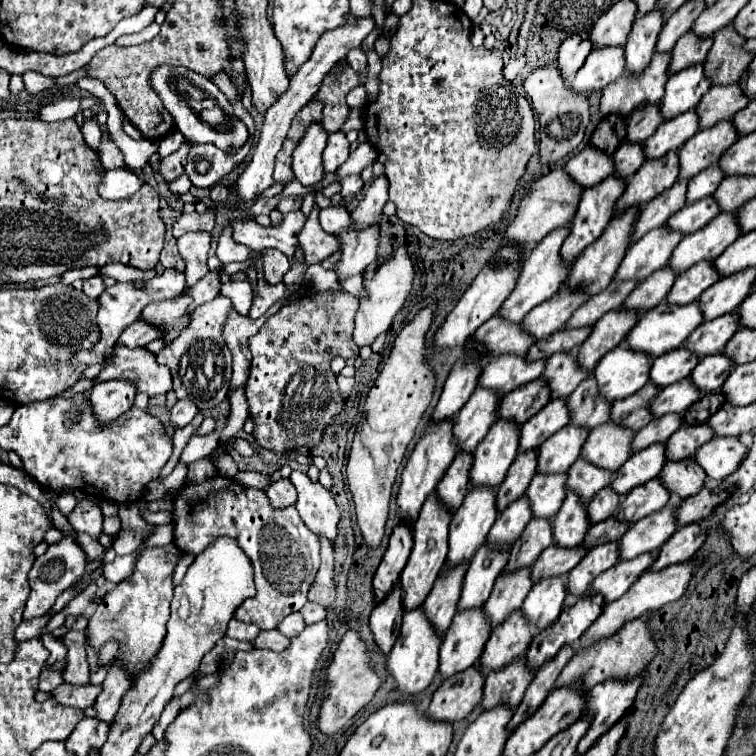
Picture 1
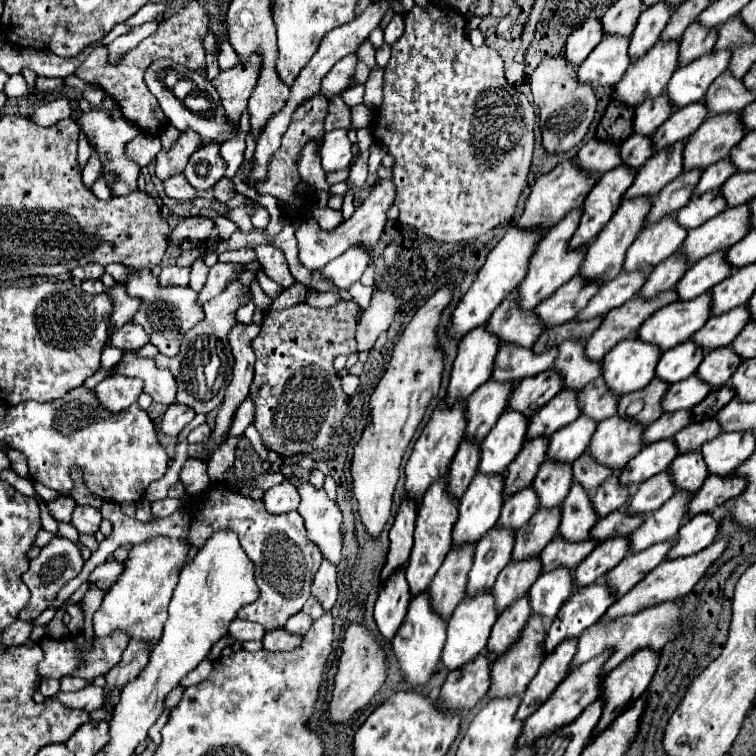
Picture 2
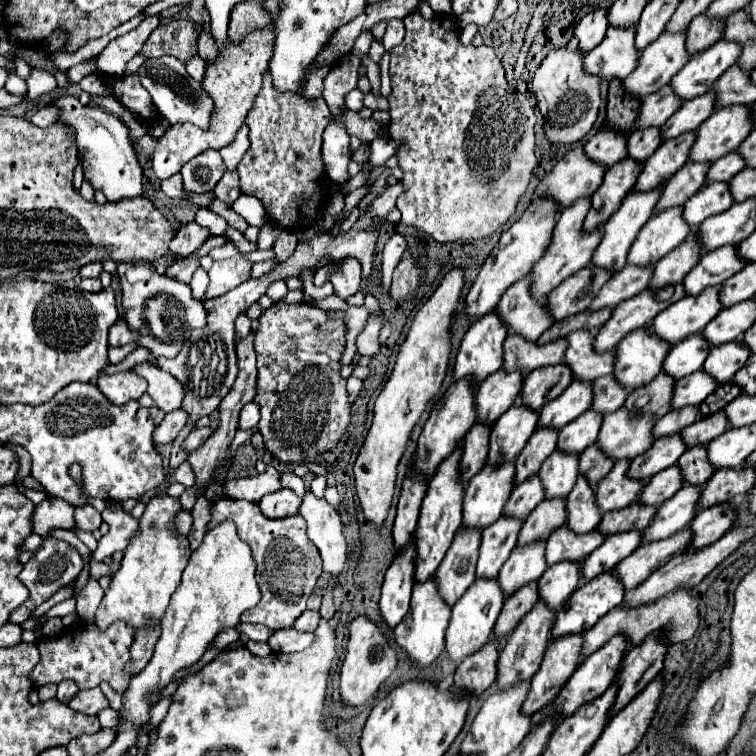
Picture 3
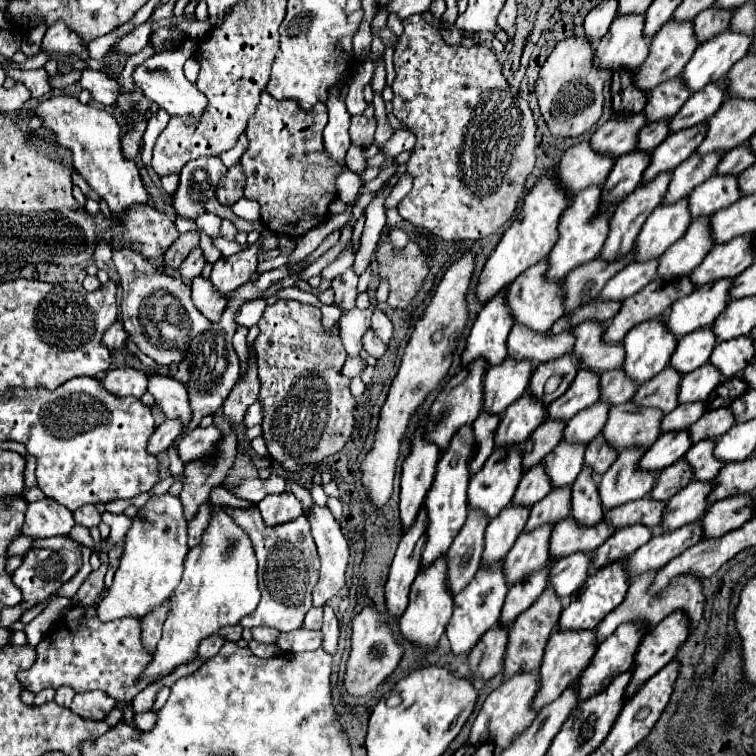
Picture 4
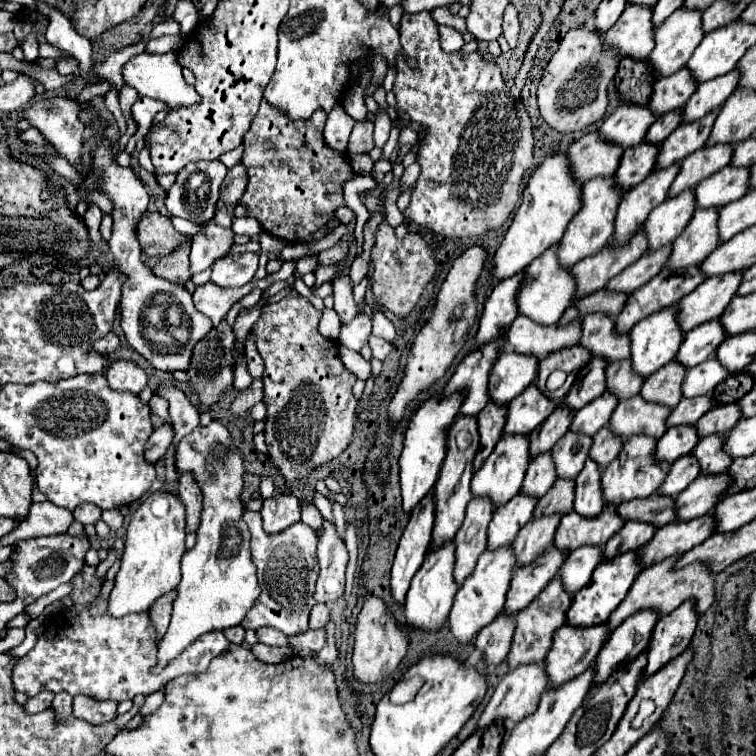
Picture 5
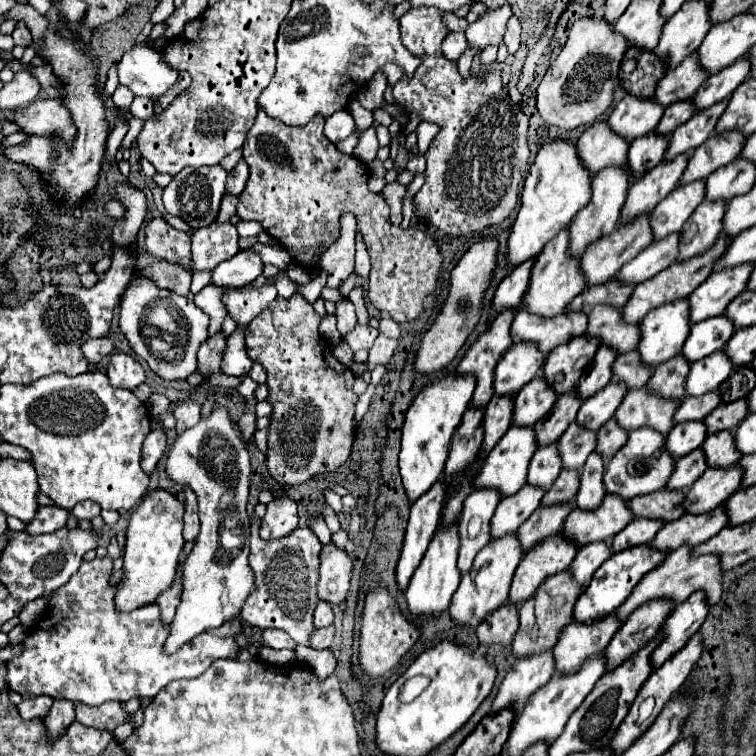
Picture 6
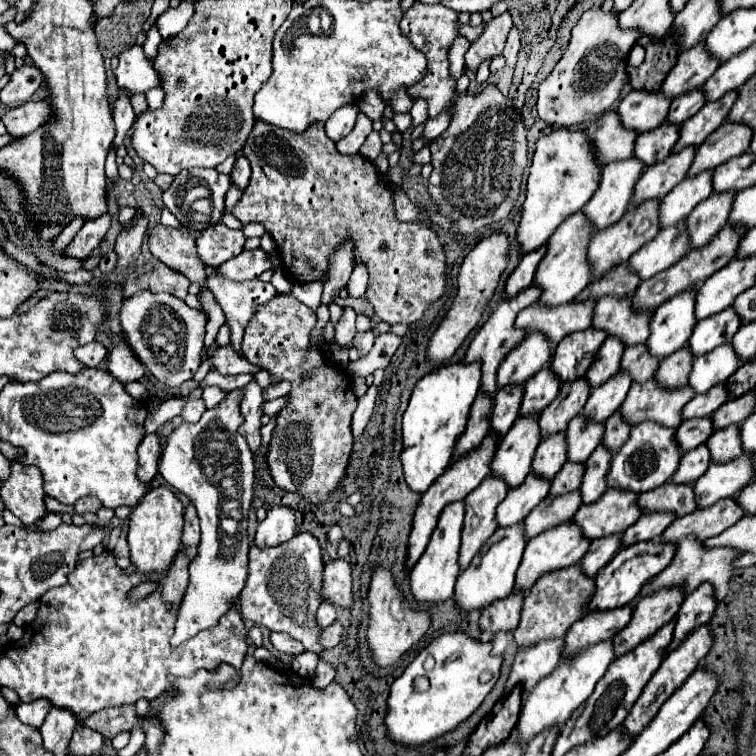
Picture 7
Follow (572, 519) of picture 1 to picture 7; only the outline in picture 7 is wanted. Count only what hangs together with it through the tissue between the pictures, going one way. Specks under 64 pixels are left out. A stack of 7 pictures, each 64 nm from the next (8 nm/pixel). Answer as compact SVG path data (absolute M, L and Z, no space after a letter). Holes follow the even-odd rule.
M600 444L592 456L586 460L586 474L580 486L584 504L588 502L596 502L608 488L606 484L606 474L610 468L610 460L612 460L612 452L608 448L604 448L604 444Z

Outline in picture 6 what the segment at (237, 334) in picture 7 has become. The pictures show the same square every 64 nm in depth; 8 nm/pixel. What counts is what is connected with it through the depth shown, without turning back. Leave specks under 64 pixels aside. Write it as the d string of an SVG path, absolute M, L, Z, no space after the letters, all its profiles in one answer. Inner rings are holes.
M248 284L244 288L224 290L224 306L228 310L228 316L238 326L248 324L274 298L276 298L276 286L272 286L272 284L266 284L260 288L254 288Z

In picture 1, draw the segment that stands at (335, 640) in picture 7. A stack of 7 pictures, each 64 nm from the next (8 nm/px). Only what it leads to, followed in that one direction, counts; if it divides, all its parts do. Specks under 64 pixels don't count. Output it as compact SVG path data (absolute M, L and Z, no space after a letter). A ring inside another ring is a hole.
M262 630L260 636L254 640L254 646L264 648L264 650L282 652L290 646L290 638L284 636L280 630Z

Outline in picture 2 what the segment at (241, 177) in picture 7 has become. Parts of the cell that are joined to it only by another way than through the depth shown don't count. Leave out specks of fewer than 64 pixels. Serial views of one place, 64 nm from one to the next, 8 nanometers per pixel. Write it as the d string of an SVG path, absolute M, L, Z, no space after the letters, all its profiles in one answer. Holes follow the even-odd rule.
M222 178L214 188L214 198L218 198L220 202L228 202L234 194L236 194L236 190L234 190L234 184L232 184L232 180L230 178Z

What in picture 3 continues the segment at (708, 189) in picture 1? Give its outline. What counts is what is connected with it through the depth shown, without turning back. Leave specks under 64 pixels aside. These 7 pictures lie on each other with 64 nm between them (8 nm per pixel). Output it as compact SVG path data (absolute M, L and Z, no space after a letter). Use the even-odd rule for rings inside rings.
M730 152L728 156L722 156L720 160L716 160L712 164L706 182L714 182L714 180L718 180L718 182L730 182L744 168L746 168L744 158L738 152Z

